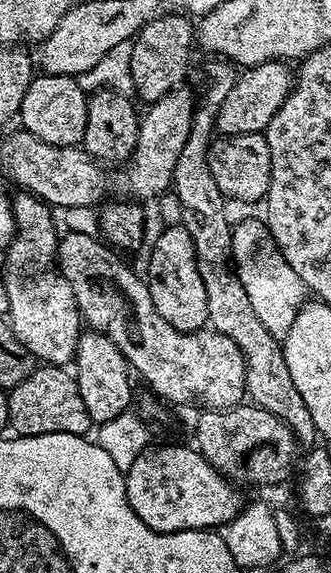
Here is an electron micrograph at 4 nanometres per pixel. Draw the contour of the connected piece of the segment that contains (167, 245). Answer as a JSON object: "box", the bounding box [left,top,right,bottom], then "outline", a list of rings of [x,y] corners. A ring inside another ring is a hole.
{"box":[144,225,209,331],"outline":[[[166,225],[155,237],[144,278],[149,284],[156,312],[172,325],[172,329],[198,331],[209,324],[208,293],[204,293],[204,281],[200,281],[200,269],[196,265],[192,239],[181,225]]]}

